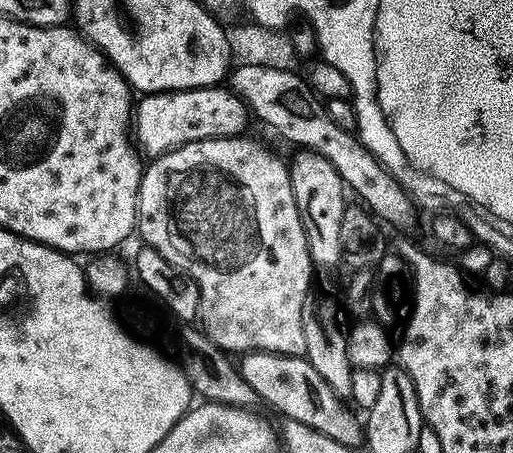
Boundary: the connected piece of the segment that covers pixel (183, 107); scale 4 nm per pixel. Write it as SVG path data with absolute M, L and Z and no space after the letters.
M221 84L187 91L148 93L140 97L134 107L133 136L138 147L152 158L191 141L240 137L249 120L251 113L245 101Z

